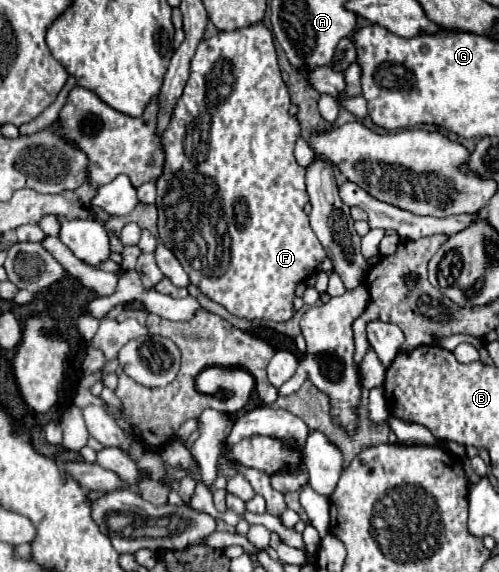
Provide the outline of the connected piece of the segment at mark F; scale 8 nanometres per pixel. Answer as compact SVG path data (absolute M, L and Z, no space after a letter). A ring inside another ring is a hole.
M261 22L261 24L233 30L233 32L219 32L217 36L199 42L197 52L191 60L191 74L185 84L185 90L173 108L167 130L163 132L163 148L167 154L167 162L161 178L157 180L157 202L155 202L159 210L159 238L165 246L169 246L169 250L181 262L191 284L195 284L213 302L227 308L233 316L247 318L247 320L271 320L271 322L291 320L295 314L293 300L295 300L297 284L317 274L321 270L319 268L321 262L327 258L327 252L317 240L317 236L313 234L309 226L309 216L303 210L305 204L309 202L309 194L305 190L305 168L301 168L293 156L295 142L301 136L301 126L299 126L299 120L289 114L289 106L291 106L291 98L277 66L273 36Z

